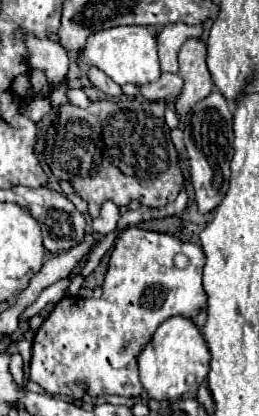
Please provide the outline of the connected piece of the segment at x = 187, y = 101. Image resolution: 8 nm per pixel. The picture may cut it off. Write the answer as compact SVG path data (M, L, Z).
M188 39L180 49L180 77L184 79L184 89L176 101L176 111L180 115L208 97L212 93L212 75L206 65L206 43L202 39Z

